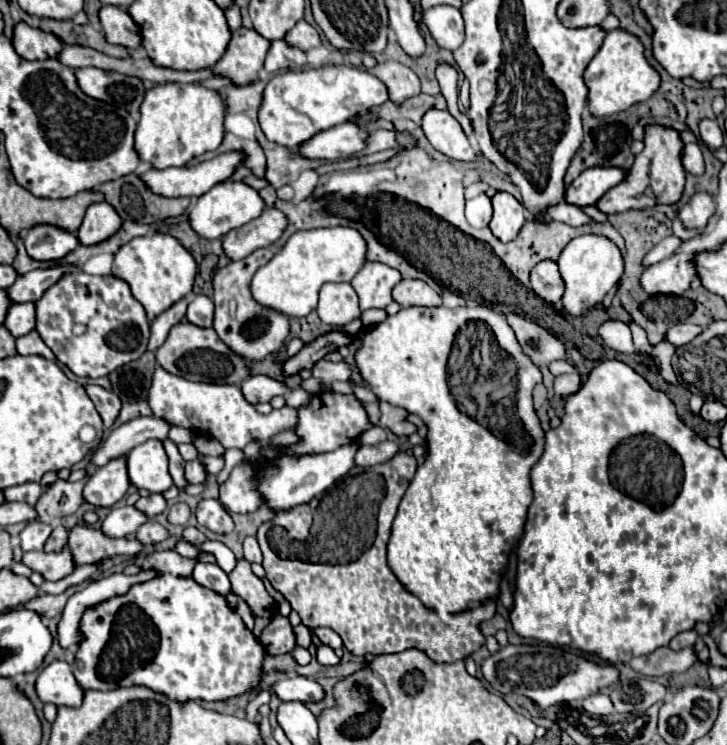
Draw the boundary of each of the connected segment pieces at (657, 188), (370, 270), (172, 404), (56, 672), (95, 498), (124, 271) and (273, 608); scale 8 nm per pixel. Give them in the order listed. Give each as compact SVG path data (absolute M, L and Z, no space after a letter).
M647 126L645 128L645 150L635 158L635 164L627 172L625 180L613 186L595 206L603 214L625 212L629 208L643 210L655 204L675 204L681 198L683 184L685 184L685 170L681 164L681 148L683 142L679 132L661 126Z
M367 262L357 276L351 280L359 296L361 310L367 308L385 308L393 302L391 290L401 280L399 270L383 264L383 262Z
M157 368L149 388L149 406L155 416L169 420L173 426L187 428L195 434L207 434L217 438L225 448L245 448L249 442L269 442L271 436L291 430L297 422L297 410L283 406L271 414L259 414L251 406L239 386L235 384L207 384L189 382L185 378L173 376L163 368Z
M55 660L51 662L37 678L37 696L41 698L41 702L53 702L57 706L79 706L83 702L83 688L79 686L79 682L73 676L73 668L65 662L65 660Z
M117 456L89 478L83 498L95 506L113 506L125 498L129 486L127 456Z
M155 232L149 236L133 238L125 246L121 246L113 260L113 274L131 286L133 296L147 310L147 318L153 320L171 304L191 292L193 280L197 276L197 262L177 238L173 238L171 234Z
M238 560L237 566L229 573L231 590L241 596L261 618L273 618L277 614L277 604L267 592L261 578L251 572L251 564L247 560Z

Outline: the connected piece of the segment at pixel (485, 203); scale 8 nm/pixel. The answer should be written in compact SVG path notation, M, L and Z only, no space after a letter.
M479 194L477 198L467 202L465 216L467 216L467 222L471 226L485 228L491 220L491 214L493 214L493 208L491 208L491 198L487 194Z

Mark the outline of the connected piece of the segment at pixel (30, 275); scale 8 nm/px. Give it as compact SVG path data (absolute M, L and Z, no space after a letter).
M55 264L49 268L39 268L33 272L27 272L19 276L13 286L7 288L7 294L11 302L37 302L47 288L51 288L55 282L61 280L65 272L69 272L73 266L63 266Z

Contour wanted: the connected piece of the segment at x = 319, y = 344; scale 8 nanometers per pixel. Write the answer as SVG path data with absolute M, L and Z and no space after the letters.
M341 330L327 332L327 334L319 336L319 338L315 338L313 342L305 344L297 356L289 358L289 360L285 362L285 366L283 366L283 372L285 372L285 374L297 374L297 372L303 370L303 368L309 368L309 370L311 370L313 364L319 362L321 358L325 358L329 352L335 352L339 346L347 346L347 344L351 344L351 342L353 342L353 338L347 336L347 334L341 332Z

